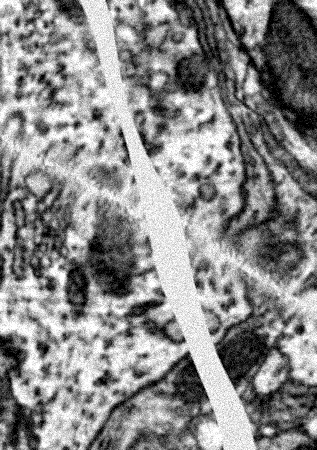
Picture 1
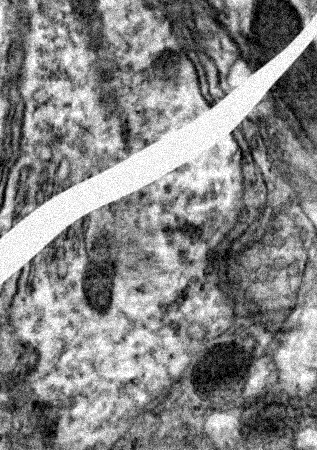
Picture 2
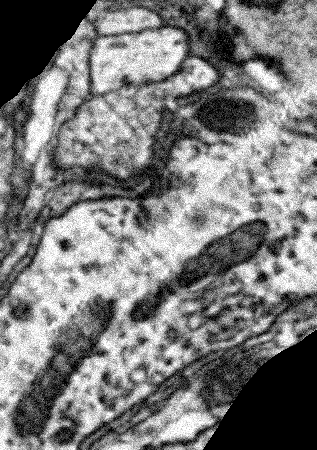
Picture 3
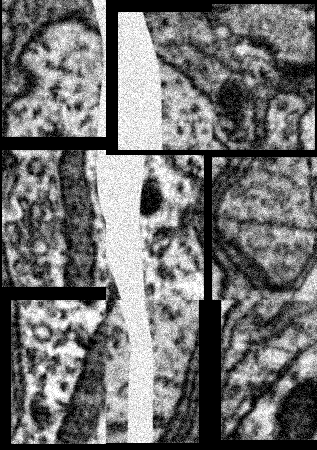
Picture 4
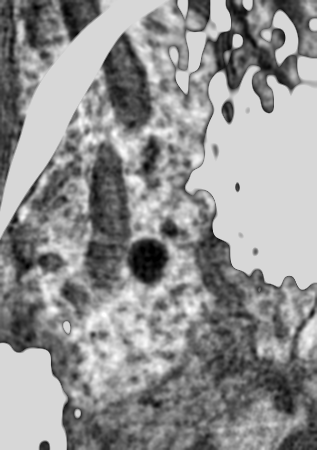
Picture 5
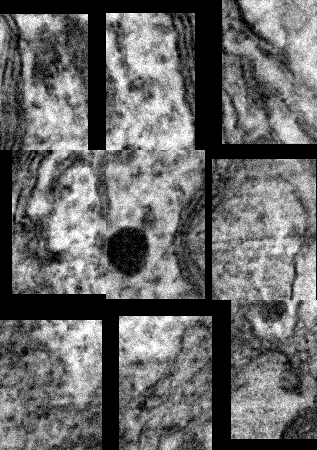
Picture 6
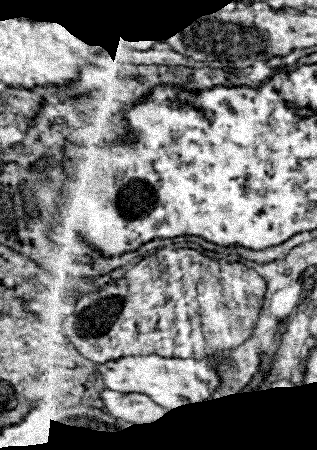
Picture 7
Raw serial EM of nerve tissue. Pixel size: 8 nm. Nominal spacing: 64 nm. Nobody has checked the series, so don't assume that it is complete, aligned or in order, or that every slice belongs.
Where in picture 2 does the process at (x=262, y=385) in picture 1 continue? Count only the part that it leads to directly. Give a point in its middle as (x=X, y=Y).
(x=263, y=377)

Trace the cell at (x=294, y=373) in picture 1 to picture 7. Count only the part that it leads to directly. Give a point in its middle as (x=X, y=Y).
(x=172, y=384)

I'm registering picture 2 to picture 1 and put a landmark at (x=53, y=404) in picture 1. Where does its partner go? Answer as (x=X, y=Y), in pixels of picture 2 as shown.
(x=73, y=402)

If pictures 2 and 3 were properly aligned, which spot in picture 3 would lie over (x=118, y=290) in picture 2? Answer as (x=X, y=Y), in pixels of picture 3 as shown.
(x=239, y=221)

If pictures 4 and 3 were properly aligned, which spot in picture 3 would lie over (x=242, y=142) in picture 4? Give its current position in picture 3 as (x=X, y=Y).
(x=185, y=127)

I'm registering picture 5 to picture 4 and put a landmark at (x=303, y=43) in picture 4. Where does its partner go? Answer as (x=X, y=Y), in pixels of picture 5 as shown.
(x=269, y=420)

